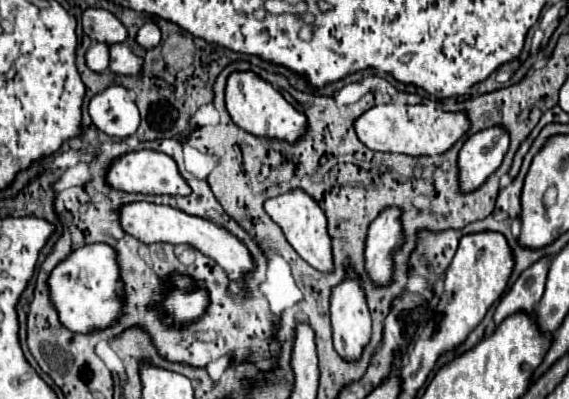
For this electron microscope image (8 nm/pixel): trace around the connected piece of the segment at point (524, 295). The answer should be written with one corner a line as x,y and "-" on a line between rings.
544,255
518,277
518,281
508,289
508,293
502,297
502,301
494,313
496,323
500,323
502,319
506,319
508,315
512,315
516,311
524,309
524,311
532,313
536,309
536,305
544,293
548,267
550,267
550,255

